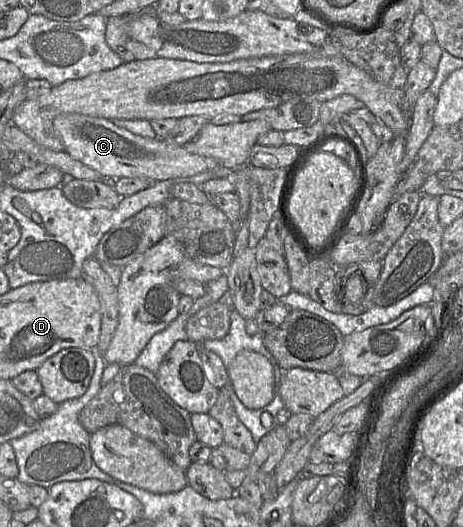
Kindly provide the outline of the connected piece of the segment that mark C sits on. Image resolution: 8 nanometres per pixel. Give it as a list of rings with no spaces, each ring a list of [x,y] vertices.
[[[79,113],[65,114],[53,121],[53,130],[65,151],[93,168],[103,178],[146,177],[152,182],[194,176],[220,165],[216,160],[189,153],[184,146],[164,138],[147,138],[116,126],[111,120]]]

